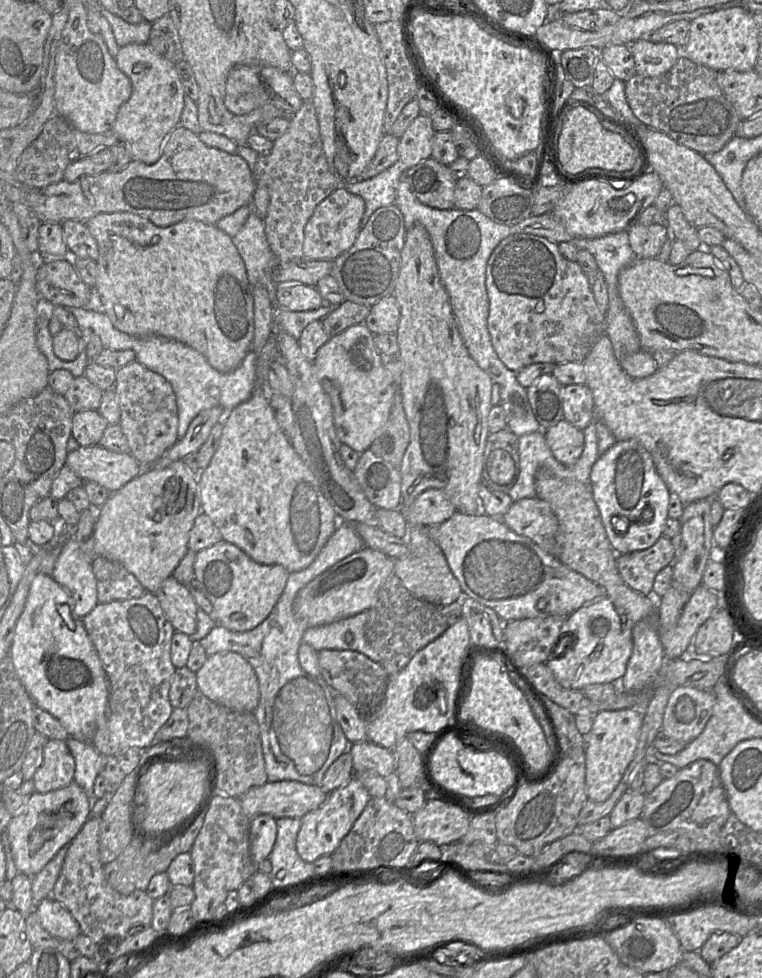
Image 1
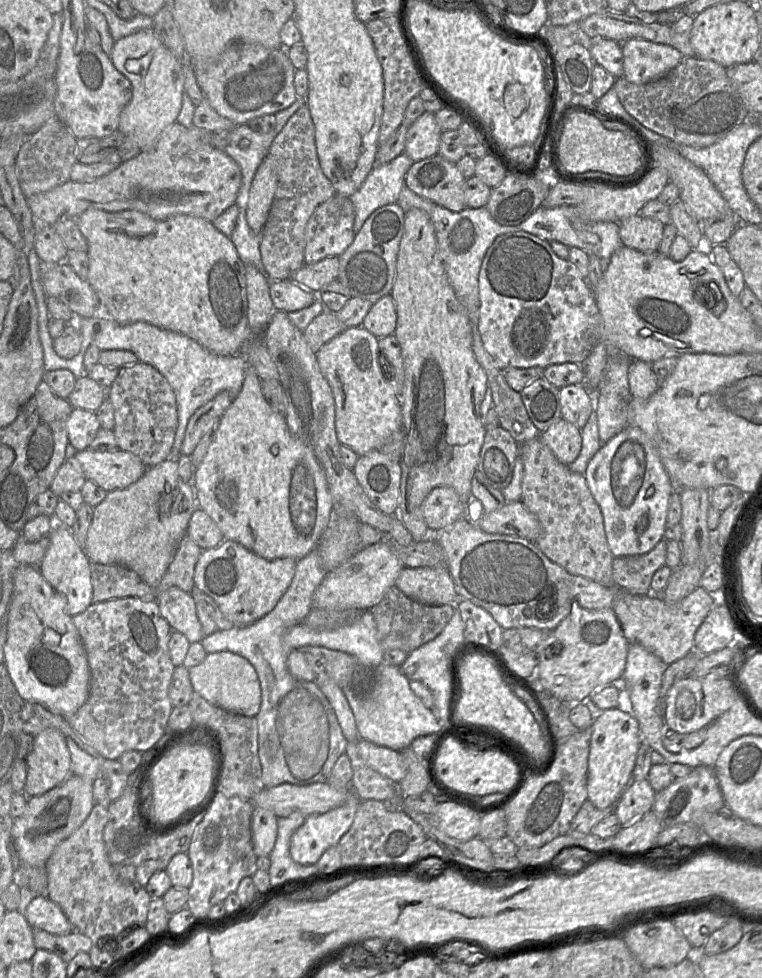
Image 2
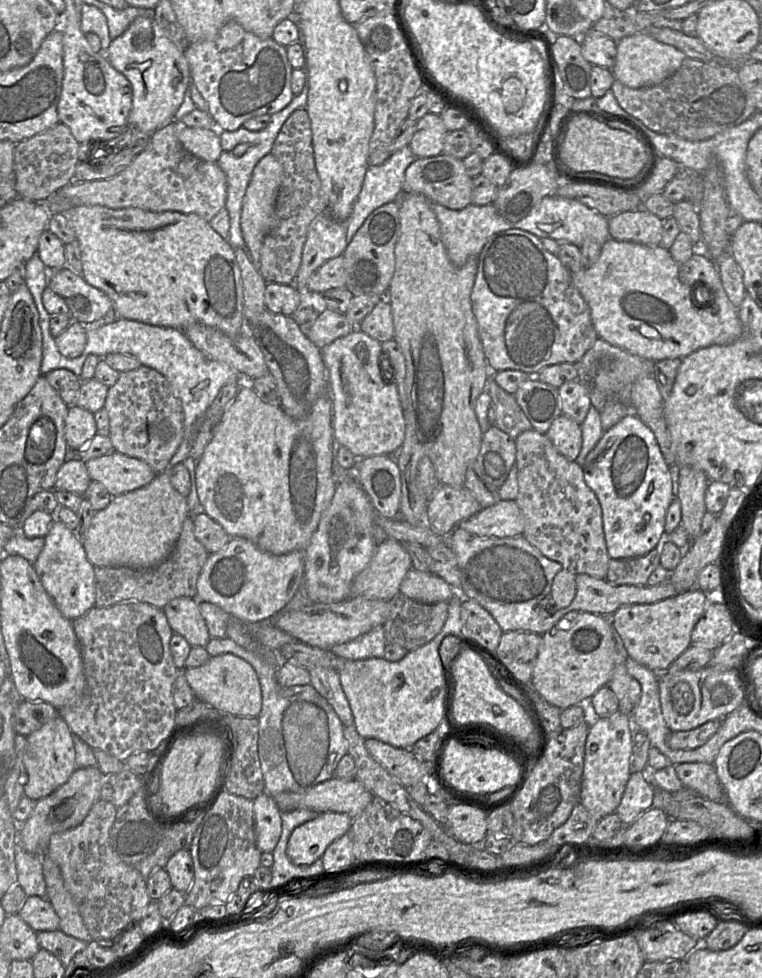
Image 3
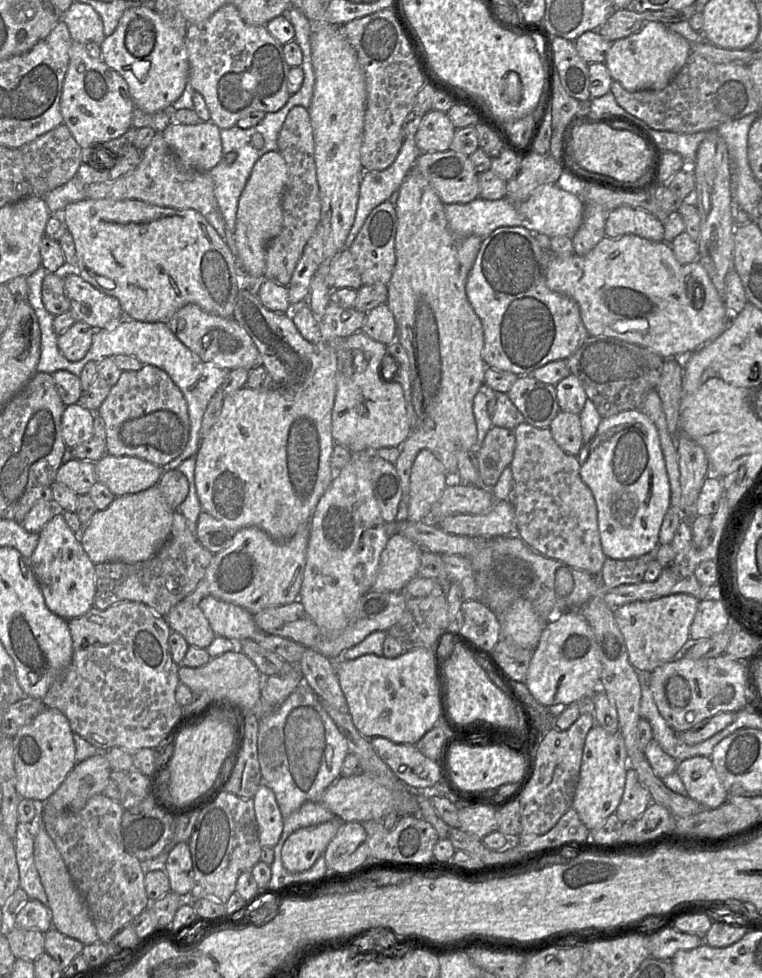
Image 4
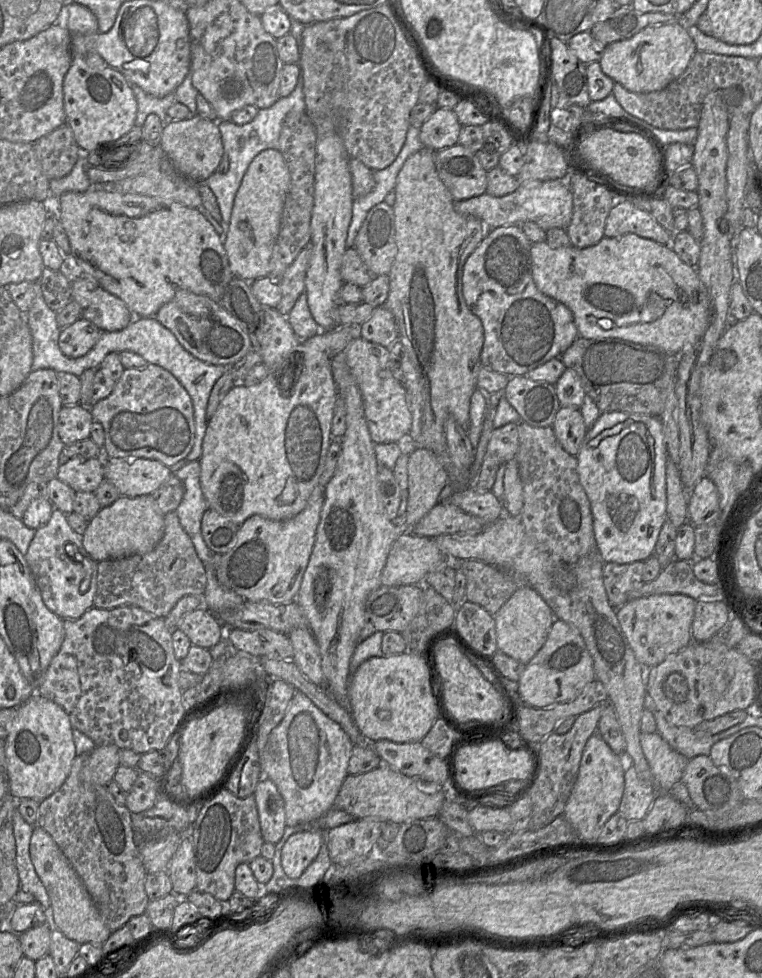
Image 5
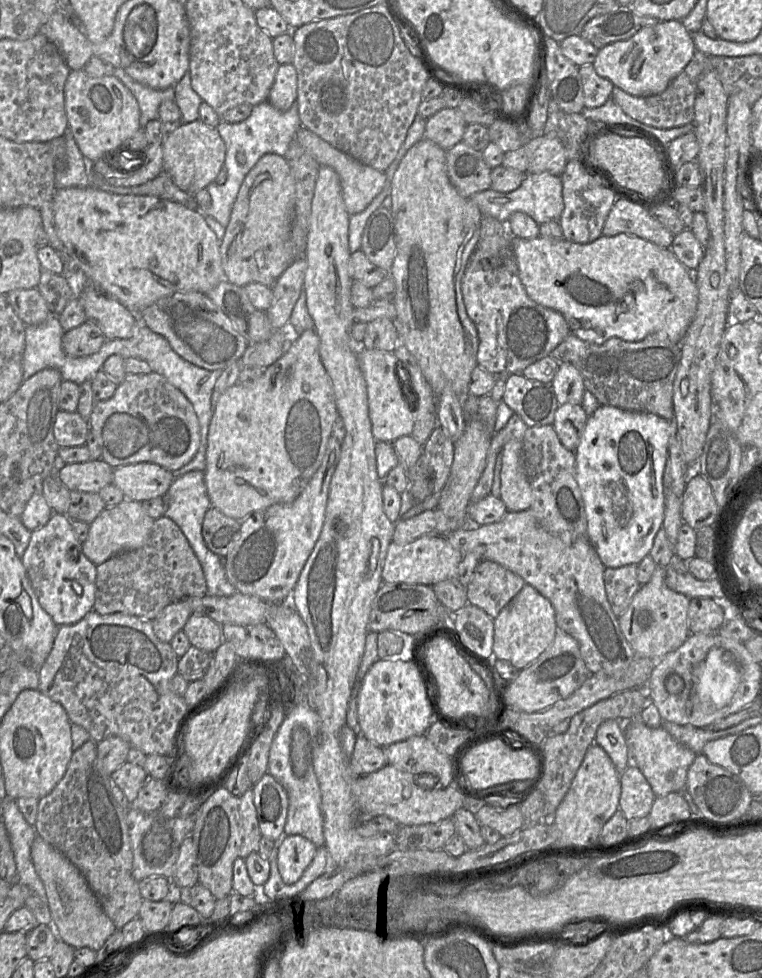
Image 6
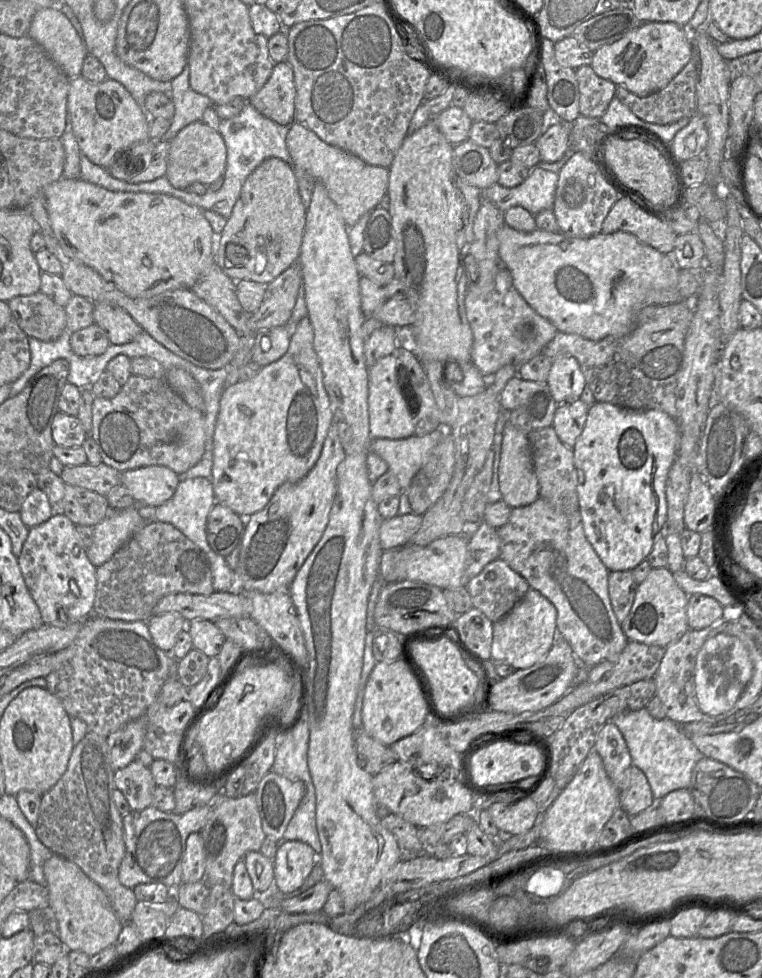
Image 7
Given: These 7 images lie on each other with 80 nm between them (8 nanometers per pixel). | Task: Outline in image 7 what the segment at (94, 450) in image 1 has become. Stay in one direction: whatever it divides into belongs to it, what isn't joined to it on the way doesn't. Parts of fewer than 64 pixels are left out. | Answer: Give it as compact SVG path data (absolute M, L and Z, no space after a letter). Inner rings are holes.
M146 466L124 471L120 475L120 485L125 486L137 503L158 507L168 501L179 484L178 475L164 466Z

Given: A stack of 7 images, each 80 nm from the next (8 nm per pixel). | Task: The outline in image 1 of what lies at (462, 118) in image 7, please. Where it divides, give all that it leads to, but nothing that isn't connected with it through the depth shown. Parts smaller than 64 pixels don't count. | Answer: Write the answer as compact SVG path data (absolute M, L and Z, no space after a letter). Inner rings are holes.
M418 115L399 138L399 160L409 169L430 158L434 134L430 116Z

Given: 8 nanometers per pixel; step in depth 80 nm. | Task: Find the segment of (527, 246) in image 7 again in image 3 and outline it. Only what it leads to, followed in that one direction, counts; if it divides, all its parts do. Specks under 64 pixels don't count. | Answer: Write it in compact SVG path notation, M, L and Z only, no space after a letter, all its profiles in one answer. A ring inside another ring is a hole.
M608 239L592 267L571 274L574 286L589 307L598 338L631 354L651 361L682 359L701 348L729 345L741 336L738 308L729 301L718 269L707 256L695 253L685 263L677 263L669 250L660 246Z

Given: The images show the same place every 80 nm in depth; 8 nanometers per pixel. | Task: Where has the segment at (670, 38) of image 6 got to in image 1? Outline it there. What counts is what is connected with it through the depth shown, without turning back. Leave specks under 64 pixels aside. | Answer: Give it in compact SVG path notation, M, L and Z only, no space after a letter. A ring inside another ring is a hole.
M641 38L630 44L636 74L657 77L668 72L681 57L681 49L670 43L655 43Z

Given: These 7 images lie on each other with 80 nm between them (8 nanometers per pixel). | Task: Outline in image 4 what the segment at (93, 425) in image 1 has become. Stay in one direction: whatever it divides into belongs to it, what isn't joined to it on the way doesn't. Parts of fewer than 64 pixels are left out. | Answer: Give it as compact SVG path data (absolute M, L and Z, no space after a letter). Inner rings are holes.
M79 403L65 407L61 420L61 432L68 448L71 449L93 438L94 414Z

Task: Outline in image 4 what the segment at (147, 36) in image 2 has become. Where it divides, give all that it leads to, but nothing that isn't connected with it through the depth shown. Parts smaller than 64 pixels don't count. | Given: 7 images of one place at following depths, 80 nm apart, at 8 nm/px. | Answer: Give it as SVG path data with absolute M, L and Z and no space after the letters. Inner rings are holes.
M147 7L125 10L115 31L103 40L100 49L104 63L126 81L135 107L147 114L158 113L172 106L181 97L189 81L186 34L178 33Z

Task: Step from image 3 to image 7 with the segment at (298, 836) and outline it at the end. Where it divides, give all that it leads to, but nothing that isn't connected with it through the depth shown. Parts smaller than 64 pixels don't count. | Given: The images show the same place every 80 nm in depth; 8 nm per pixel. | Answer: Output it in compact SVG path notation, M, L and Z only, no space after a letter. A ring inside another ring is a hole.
M298 840L277 842L273 858L274 879L282 893L292 893L303 885L317 863L318 855L310 845Z

